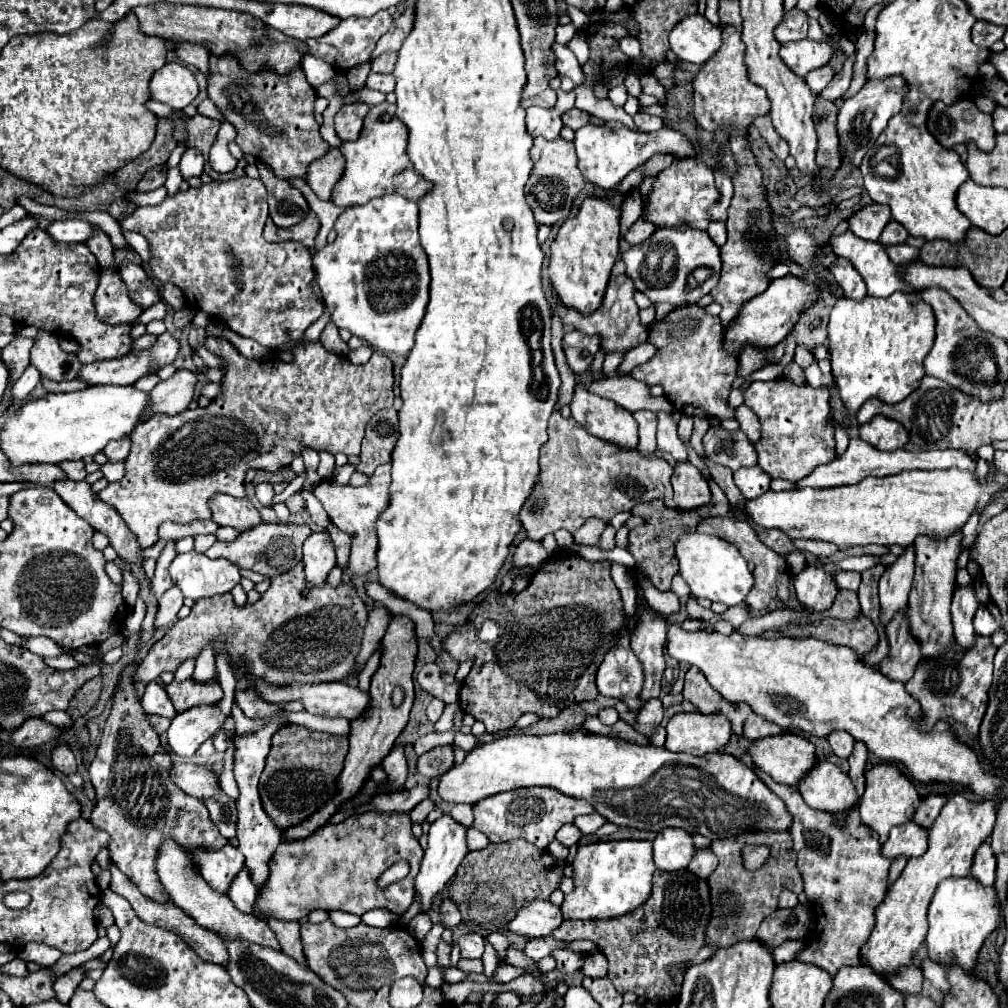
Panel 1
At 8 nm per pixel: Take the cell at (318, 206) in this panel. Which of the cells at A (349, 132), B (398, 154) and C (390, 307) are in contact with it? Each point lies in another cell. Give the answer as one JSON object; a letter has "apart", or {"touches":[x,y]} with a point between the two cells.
{"A":"apart","B":{"touches":[336,204]},"C":{"touches":[337,218]}}

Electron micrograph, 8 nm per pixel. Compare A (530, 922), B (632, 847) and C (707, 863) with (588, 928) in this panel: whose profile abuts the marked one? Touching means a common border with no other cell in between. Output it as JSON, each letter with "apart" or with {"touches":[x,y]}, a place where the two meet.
{"A":{"touches":[556,927]},"B":{"touches":[617,916]},"C":{"touches":[695,874]}}

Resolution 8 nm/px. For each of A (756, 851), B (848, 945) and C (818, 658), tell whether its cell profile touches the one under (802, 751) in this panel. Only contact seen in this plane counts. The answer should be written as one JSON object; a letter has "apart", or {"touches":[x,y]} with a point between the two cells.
{"A":"apart","B":{"touches":[772,777]},"C":{"touches":[798,732]}}

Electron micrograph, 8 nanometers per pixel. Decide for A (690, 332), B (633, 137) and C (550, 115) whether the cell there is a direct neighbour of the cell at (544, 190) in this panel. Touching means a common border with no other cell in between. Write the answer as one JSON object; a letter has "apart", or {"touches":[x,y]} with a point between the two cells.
{"A":"apart","B":{"touches":[577,162]},"C":{"touches":[547,138]}}

